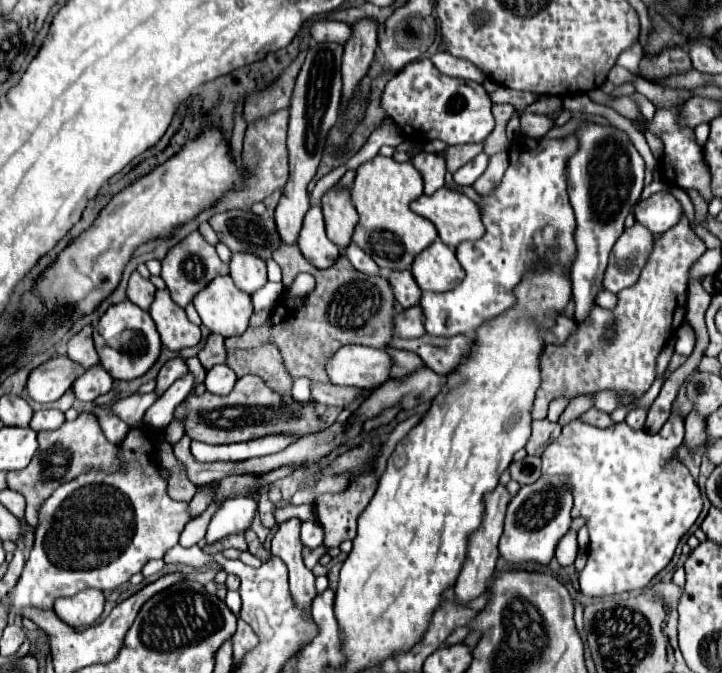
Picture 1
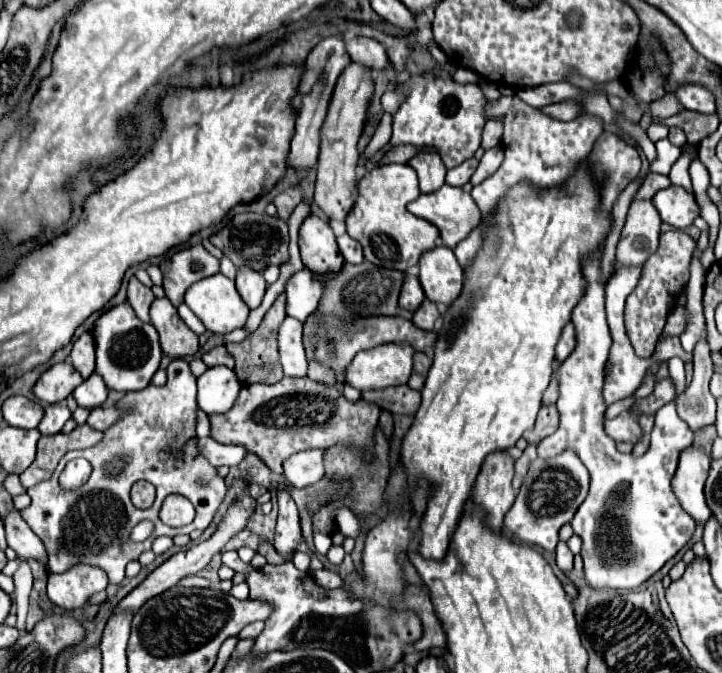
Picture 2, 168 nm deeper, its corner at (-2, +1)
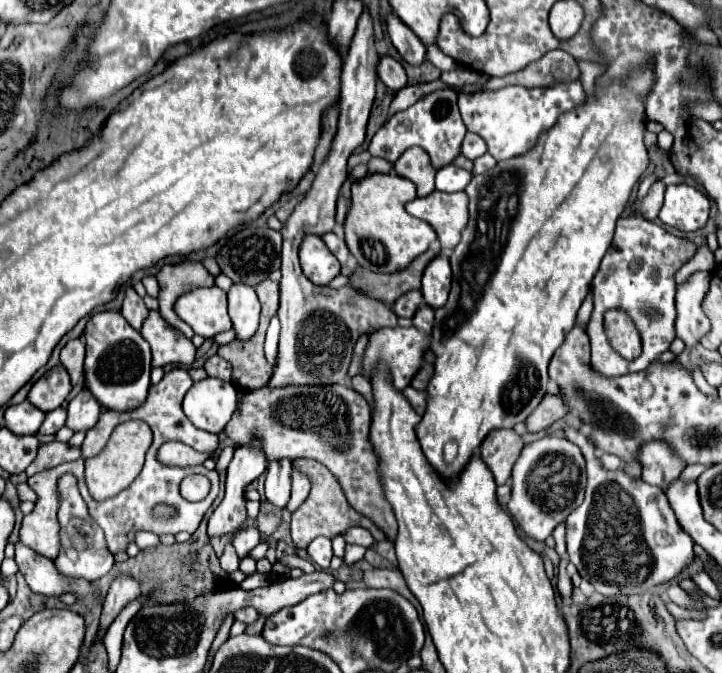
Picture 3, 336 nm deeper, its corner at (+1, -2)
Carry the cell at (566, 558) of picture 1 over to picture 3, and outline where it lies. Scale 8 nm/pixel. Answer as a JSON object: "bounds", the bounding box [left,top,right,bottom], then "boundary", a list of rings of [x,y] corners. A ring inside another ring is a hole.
{"bounds":[558,558,572,596],"boundary":[[[566,558],[560,560],[560,564],[558,564],[558,592],[562,596],[570,596],[572,594],[572,580],[570,580],[570,576],[566,572],[566,566],[568,566],[568,560]]]}

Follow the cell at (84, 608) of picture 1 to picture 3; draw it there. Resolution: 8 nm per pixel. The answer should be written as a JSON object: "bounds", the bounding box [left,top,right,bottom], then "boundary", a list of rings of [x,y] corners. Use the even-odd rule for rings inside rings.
{"bounds":[54,474,114,582],"boundary":[[[64,474],[58,480],[58,494],[60,494],[60,510],[58,510],[58,520],[60,520],[60,540],[62,540],[62,550],[60,556],[54,560],[58,572],[68,578],[68,580],[88,580],[96,582],[102,576],[106,576],[112,566],[114,566],[114,556],[108,552],[104,544],[104,534],[96,524],[92,524],[92,518],[86,510],[86,504],[78,492],[76,486],[76,476],[74,474]]]}

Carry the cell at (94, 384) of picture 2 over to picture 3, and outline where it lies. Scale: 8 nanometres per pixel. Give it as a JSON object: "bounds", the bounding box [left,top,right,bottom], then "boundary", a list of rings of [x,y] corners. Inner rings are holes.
{"bounds":[68,388,100,432],"boundary":[[[84,388],[82,392],[78,392],[70,404],[68,404],[68,428],[72,428],[74,432],[80,430],[90,430],[96,420],[100,416],[100,404],[98,400],[92,396],[92,392],[88,388]]]}

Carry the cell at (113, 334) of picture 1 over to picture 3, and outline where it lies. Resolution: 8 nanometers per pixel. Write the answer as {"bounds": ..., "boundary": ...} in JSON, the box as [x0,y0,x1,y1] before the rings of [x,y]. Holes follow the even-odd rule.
{"bounds":[84,310,150,410],"boundary":[[[118,310],[94,314],[84,330],[86,338],[86,388],[110,410],[132,410],[146,400],[150,388],[150,346]]]}

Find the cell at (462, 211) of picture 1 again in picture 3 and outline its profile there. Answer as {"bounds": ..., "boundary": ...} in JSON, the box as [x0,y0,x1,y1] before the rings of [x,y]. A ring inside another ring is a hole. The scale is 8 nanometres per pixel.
{"bounds":[406,190,468,250],"boundary":[[[434,190],[430,196],[416,198],[416,200],[408,202],[406,204],[406,212],[412,214],[414,218],[420,218],[420,220],[428,222],[436,230],[442,250],[454,250],[456,244],[460,242],[462,230],[468,226],[468,196],[464,192],[452,192],[452,194],[448,194],[448,192]]]}

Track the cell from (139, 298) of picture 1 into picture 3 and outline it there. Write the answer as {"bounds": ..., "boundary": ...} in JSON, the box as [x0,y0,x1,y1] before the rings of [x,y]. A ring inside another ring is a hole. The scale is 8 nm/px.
{"bounds":[120,286,148,330],"boundary":[[[132,286],[126,288],[126,296],[124,296],[124,304],[122,304],[122,310],[120,312],[122,312],[122,316],[128,320],[128,324],[134,330],[140,330],[142,328],[142,322],[148,316],[148,308],[146,308],[144,300],[136,294],[136,290]]]}

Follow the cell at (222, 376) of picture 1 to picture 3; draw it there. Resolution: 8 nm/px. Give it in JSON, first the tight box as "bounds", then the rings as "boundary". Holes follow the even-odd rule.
{"bounds":[184,378,238,428],"boundary":[[[204,378],[184,398],[184,414],[198,428],[224,428],[238,404],[238,390],[232,382]]]}

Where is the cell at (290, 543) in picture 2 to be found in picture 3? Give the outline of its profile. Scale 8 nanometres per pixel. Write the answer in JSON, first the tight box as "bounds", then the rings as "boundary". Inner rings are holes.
{"bounds":[266,460,290,508],"boundary":[[[278,460],[266,468],[266,500],[276,508],[286,508],[290,500],[290,460]]]}

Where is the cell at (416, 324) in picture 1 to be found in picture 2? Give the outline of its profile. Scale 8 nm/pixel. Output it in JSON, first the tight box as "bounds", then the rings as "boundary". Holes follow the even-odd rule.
{"bounds":[413,299,439,331],"boundary":[[[425,299],[423,305],[415,311],[413,323],[415,323],[419,329],[423,329],[423,331],[433,331],[433,325],[435,325],[437,317],[439,317],[439,307],[437,307],[433,301]]]}

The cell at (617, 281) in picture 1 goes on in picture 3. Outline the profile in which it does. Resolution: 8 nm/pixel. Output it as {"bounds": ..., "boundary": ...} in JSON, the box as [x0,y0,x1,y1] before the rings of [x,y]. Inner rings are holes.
{"bounds":[632,180,664,220],"boundary":[[[658,180],[652,184],[648,194],[642,200],[636,200],[632,204],[632,216],[642,216],[646,220],[656,220],[658,212],[662,208],[662,198],[664,198],[664,184]]]}

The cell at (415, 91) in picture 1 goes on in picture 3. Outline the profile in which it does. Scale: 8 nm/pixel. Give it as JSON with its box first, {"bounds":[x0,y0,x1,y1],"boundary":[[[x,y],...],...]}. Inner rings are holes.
{"bounds":[368,88,466,170],"boundary":[[[450,88],[432,92],[422,96],[416,104],[410,108],[394,114],[388,124],[384,124],[372,138],[368,152],[372,156],[380,156],[388,162],[396,162],[408,148],[420,146],[430,154],[432,166],[436,170],[444,168],[446,164],[452,164],[456,156],[460,156],[460,146],[466,134],[466,126],[462,122],[460,110],[458,110],[458,94]]]}

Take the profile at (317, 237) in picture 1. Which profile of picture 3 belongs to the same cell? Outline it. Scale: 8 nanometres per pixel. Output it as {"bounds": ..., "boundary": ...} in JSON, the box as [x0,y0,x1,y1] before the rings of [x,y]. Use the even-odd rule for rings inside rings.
{"bounds":[300,234,340,286],"boundary":[[[314,234],[304,236],[300,244],[300,264],[302,272],[318,286],[326,286],[340,274],[340,262],[328,250],[324,240]]]}

